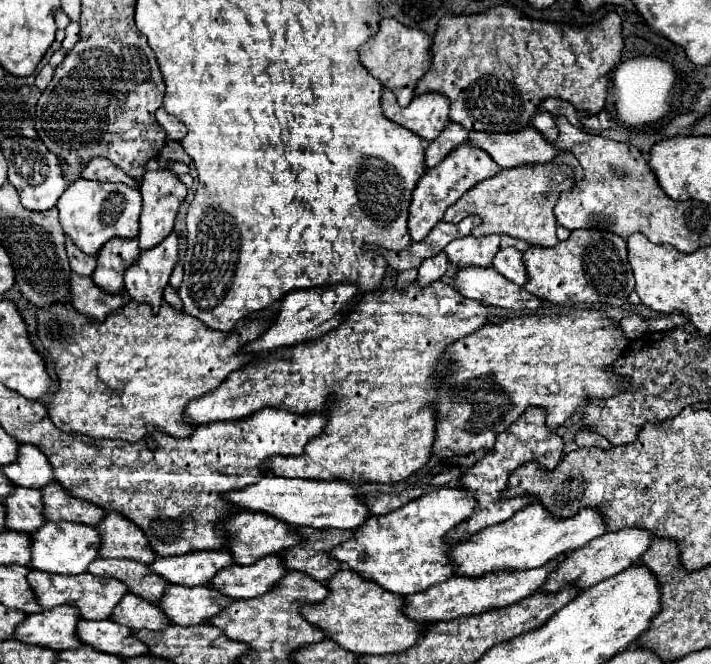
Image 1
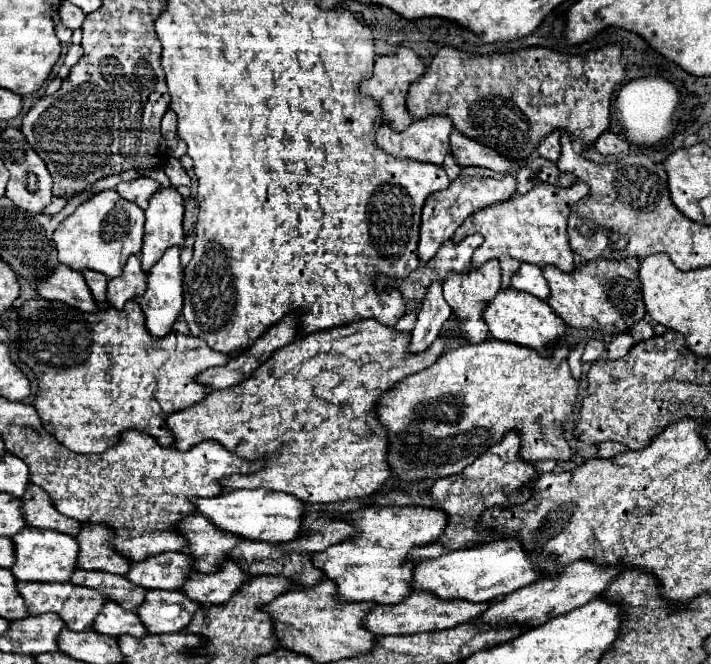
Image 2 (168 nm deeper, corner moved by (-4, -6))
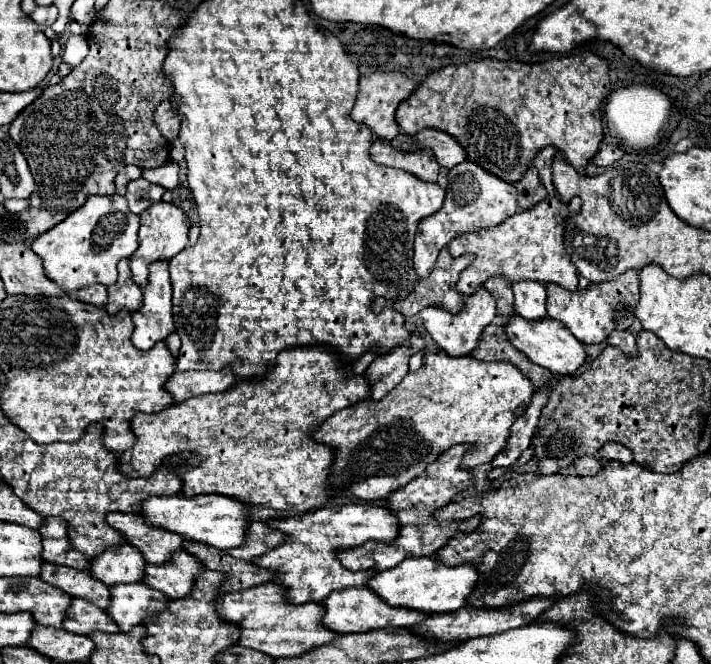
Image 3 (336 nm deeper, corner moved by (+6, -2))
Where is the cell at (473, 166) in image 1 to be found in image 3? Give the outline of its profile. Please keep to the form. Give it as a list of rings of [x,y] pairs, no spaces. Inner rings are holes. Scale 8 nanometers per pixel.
[[[461,163],[449,169],[449,185],[445,189],[445,201],[441,211],[435,211],[433,215],[421,219],[421,225],[417,225],[415,235],[415,271],[419,277],[427,277],[429,271],[435,265],[435,259],[439,251],[457,235],[465,231],[475,231],[481,227],[491,227],[501,221],[505,221],[509,215],[517,211],[517,191],[511,183],[505,183],[497,179],[495,175],[489,175],[489,171],[477,167],[475,163]]]

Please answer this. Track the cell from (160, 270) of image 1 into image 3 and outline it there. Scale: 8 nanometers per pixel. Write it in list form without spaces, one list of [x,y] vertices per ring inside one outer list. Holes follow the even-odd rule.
[[[155,261],[149,265],[149,281],[143,287],[143,297],[141,309],[131,313],[135,325],[131,341],[141,351],[147,351],[175,329],[171,313],[169,261]]]

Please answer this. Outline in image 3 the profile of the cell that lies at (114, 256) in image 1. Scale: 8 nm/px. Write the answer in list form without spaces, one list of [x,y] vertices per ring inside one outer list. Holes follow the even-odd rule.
[[[121,259],[121,263],[117,265],[117,269],[119,269],[117,283],[113,283],[111,287],[107,287],[109,301],[107,301],[105,309],[109,311],[109,315],[115,315],[121,309],[137,311],[143,305],[143,293],[141,293],[141,287],[131,279],[129,261]]]

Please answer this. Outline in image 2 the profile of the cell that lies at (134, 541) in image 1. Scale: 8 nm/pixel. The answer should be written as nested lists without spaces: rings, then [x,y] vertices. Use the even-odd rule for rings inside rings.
[[[83,523],[81,531],[77,533],[79,553],[77,553],[77,567],[85,571],[107,571],[115,575],[123,575],[127,571],[129,561],[123,555],[115,555],[107,547],[107,527],[95,527],[91,523]]]

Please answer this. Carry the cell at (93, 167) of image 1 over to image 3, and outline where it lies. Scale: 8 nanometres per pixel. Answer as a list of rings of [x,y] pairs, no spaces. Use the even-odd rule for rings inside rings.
[[[139,177],[135,181],[129,181],[127,183],[127,193],[125,193],[125,199],[127,199],[127,205],[129,205],[129,211],[139,215],[141,211],[149,209],[153,203],[157,203],[161,199],[165,189],[161,189],[161,185],[155,185],[155,183],[149,183],[147,179]]]

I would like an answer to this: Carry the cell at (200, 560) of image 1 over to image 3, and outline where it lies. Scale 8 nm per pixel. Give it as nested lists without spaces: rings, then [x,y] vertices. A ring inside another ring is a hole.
[[[125,543],[91,559],[91,575],[103,583],[143,583],[145,557],[137,547]]]

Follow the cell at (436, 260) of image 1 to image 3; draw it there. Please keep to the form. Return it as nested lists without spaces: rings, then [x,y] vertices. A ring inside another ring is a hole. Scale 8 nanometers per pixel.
[[[411,331],[409,343],[413,347],[395,347],[393,351],[379,355],[367,369],[369,383],[371,383],[371,399],[385,397],[393,387],[401,383],[401,379],[409,371],[409,359],[411,355],[423,351],[423,337],[419,331]]]

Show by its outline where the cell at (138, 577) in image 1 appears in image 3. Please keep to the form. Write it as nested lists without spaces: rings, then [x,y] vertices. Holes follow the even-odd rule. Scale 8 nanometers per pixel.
[[[45,563],[41,569],[41,579],[47,581],[53,587],[59,587],[61,591],[69,593],[71,597],[81,597],[91,603],[95,603],[101,609],[109,607],[109,585],[97,583],[89,571],[71,569],[65,565],[53,565]]]

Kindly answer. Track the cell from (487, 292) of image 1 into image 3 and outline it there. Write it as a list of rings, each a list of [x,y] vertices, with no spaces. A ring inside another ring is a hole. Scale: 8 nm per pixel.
[[[509,315],[507,325],[505,325],[505,335],[509,337],[511,345],[515,349],[519,349],[521,353],[525,353],[533,363],[549,369],[551,373],[561,373],[561,375],[571,375],[573,371],[577,371],[577,367],[581,367],[581,363],[585,361],[585,351],[583,345],[573,339],[571,331],[561,327],[561,323],[557,323],[551,317],[539,319],[537,323],[529,323],[529,319],[521,319],[519,315]]]

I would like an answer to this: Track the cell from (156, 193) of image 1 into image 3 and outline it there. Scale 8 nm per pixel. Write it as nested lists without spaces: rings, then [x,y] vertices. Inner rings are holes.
[[[161,201],[161,203],[155,203],[153,207],[149,207],[149,211],[143,211],[141,213],[141,227],[139,227],[139,247],[137,251],[131,255],[129,263],[131,263],[131,273],[133,273],[133,279],[143,287],[147,283],[147,267],[149,263],[153,261],[159,261],[159,259],[171,259],[175,257],[179,251],[185,249],[187,245],[187,231],[189,231],[189,221],[185,217],[185,213],[173,205],[173,203],[167,203],[167,201]]]

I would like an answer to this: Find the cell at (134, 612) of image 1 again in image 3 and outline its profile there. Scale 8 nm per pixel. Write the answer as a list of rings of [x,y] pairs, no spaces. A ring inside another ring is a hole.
[[[73,599],[73,605],[69,607],[69,615],[65,617],[63,629],[79,633],[79,635],[89,635],[91,631],[105,631],[105,633],[119,631],[117,623],[109,619],[107,611],[99,609],[97,605],[85,599]]]

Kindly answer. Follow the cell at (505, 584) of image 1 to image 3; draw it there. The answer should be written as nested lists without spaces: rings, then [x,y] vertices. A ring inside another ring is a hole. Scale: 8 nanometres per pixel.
[[[351,587],[345,591],[335,591],[329,599],[323,601],[327,613],[323,617],[323,625],[335,633],[365,633],[371,629],[387,629],[387,627],[415,627],[425,621],[429,615],[423,611],[413,611],[407,607],[389,607],[375,591],[367,587]]]

